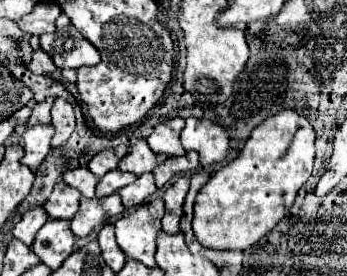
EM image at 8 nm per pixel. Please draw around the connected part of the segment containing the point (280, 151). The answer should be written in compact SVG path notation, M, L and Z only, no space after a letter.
M285 109L265 119L261 125L257 125L257 129L253 129L251 137L247 139L237 159L221 167L197 193L193 213L193 233L197 241L203 247L219 251L227 249L245 251L251 245L257 245L273 229L273 225L277 225L287 215L287 209L291 209L297 197L297 191L311 177L313 161L315 161L315 131L303 115Z

